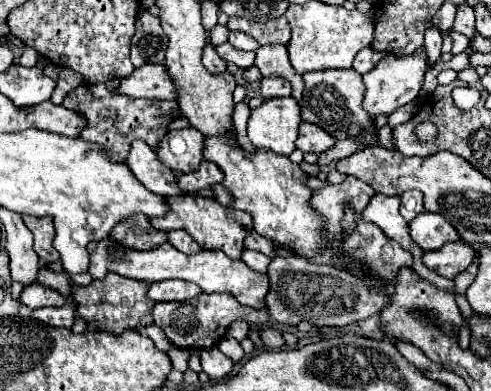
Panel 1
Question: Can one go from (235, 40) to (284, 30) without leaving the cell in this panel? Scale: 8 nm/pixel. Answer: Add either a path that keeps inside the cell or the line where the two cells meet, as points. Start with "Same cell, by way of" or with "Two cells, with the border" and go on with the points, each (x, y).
Two cells, with the border (229, 30), (241, 30), (242, 32), (245, 32), (246, 34), (253, 36), (258, 41), (259, 45)

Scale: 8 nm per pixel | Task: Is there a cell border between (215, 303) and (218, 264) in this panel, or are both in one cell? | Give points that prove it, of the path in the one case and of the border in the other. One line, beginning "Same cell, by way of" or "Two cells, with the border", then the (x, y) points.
Two cells, with the border (202, 293), (233, 294), (234, 298), (236, 298), (236, 300), (240, 304), (243, 304), (244, 306), (249, 306), (252, 308), (265, 307)

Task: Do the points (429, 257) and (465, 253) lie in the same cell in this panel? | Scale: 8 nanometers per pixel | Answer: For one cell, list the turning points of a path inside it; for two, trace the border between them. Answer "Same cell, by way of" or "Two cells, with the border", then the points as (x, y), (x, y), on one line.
Same cell, by way of (451, 259)

